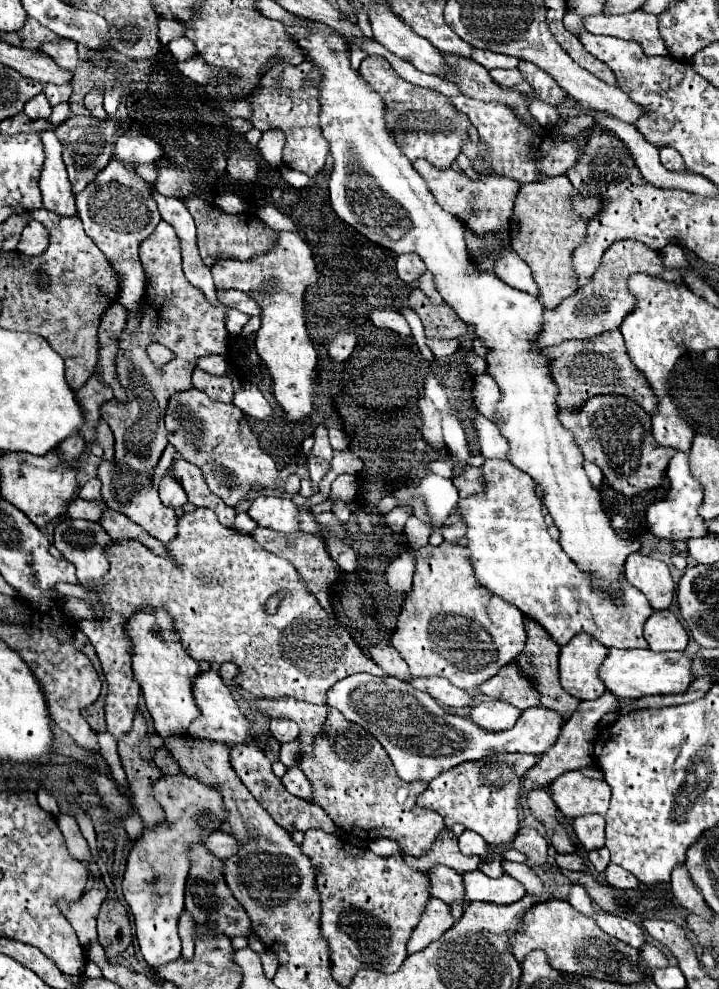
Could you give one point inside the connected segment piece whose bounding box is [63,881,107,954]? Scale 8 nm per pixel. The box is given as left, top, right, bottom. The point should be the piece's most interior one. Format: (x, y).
(82, 913)

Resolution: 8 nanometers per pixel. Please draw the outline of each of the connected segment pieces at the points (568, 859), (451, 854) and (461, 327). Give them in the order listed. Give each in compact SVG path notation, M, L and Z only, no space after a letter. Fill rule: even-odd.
M569 853L569 855L557 855L557 865L563 869L571 869L571 871L587 871L585 859L579 857L579 853Z
M449 829L443 831L443 835L439 835L439 841L435 841L435 845L431 847L431 853L425 853L423 857L411 857L405 855L407 865L419 869L421 873L429 873L435 865L445 865L451 867L455 871L475 871L479 867L479 857L477 855L463 855L459 851L457 839L451 835Z
M413 289L409 295L409 307L421 317L425 335L429 339L453 339L471 333L473 327L467 325L445 301L441 305L431 303L421 289Z

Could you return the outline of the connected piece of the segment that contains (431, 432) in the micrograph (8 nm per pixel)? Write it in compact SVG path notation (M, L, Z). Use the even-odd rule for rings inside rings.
M423 397L423 399L419 399L419 415L423 421L423 427L421 427L423 439L437 449L445 449L443 429L441 429L441 421L443 421L441 411L433 405L433 401Z

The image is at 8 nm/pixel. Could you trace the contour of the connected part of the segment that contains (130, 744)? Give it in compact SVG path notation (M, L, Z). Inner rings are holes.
M137 709L131 731L119 739L119 757L129 779L131 801L139 811L143 823L151 825L151 821L163 821L159 805L151 801L151 781L157 781L163 773L155 767L153 761L145 761L139 755L139 745L145 737L147 737L147 719Z

